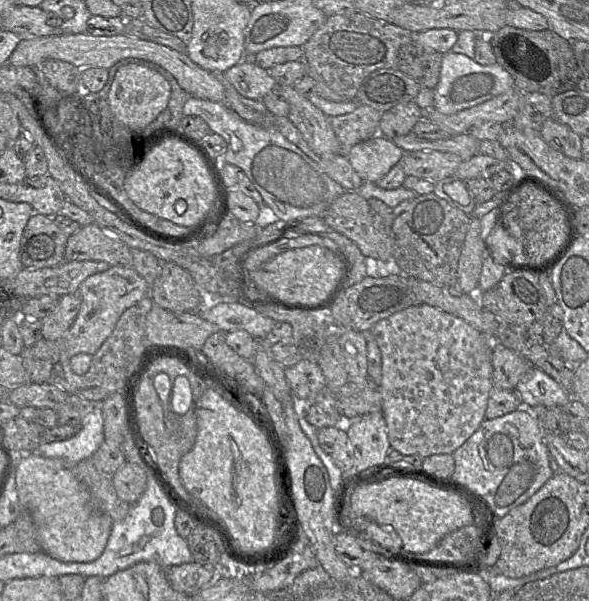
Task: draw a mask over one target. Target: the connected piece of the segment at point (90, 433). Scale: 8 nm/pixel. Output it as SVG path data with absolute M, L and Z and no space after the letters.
M95 402L93 410L85 416L76 435L67 440L40 444L35 453L76 465L82 460L90 459L104 441L101 402Z

